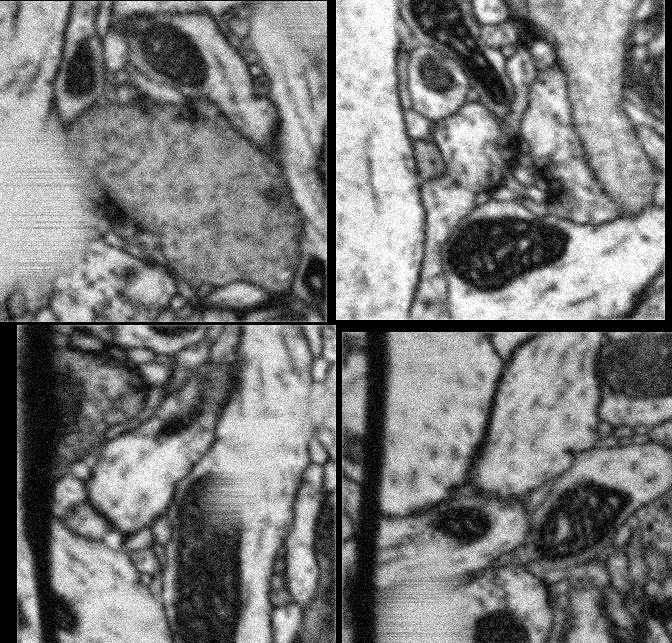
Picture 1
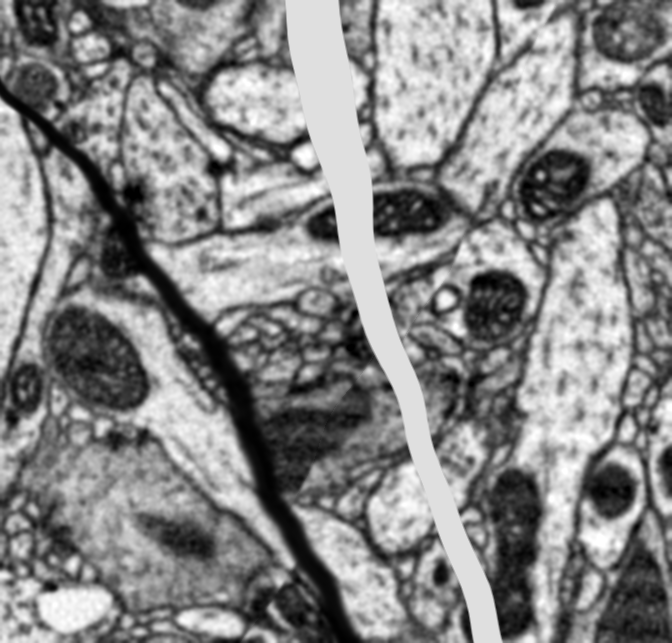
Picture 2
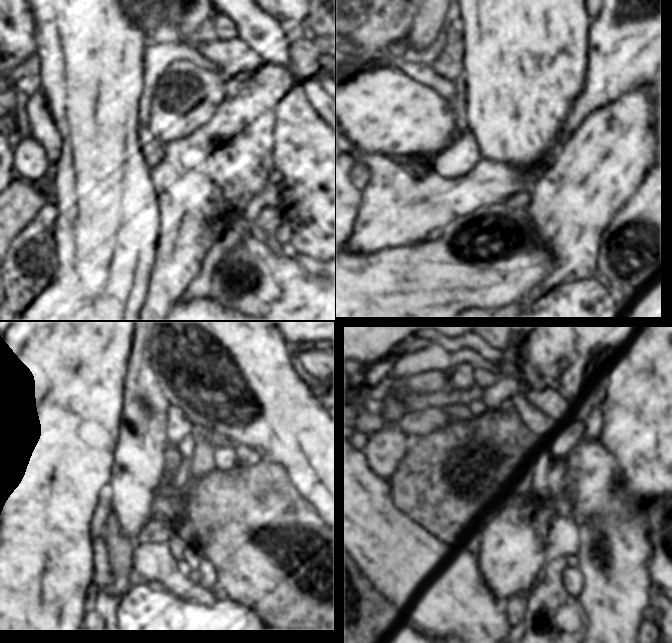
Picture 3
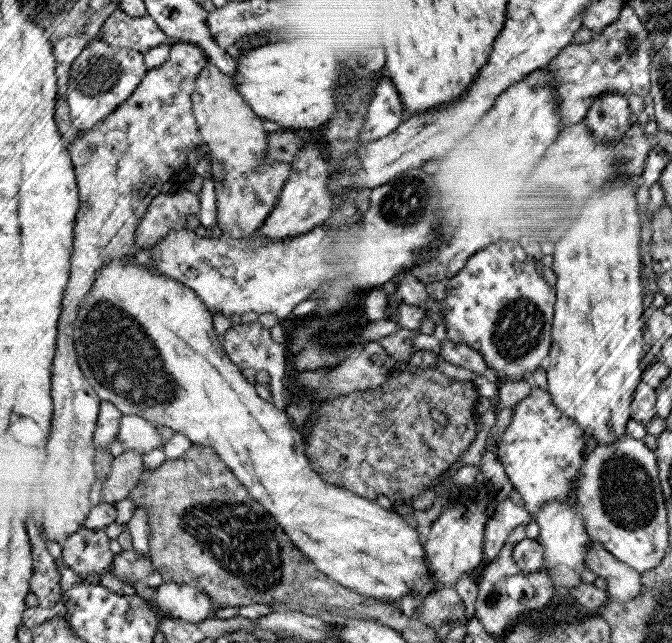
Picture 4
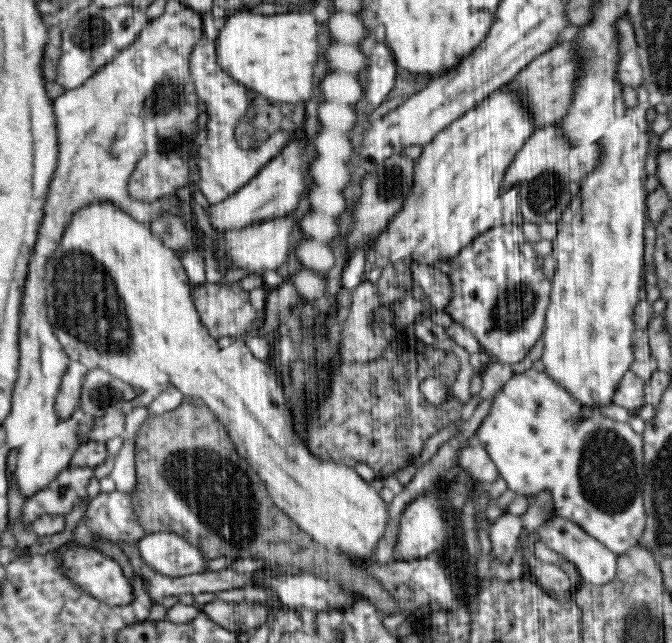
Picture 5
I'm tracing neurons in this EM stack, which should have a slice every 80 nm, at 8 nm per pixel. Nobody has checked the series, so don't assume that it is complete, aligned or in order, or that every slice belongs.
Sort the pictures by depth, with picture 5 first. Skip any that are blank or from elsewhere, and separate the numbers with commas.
5, 4, 3, 2, 1

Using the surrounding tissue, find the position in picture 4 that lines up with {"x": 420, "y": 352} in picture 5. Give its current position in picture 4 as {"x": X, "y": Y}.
{"x": 429, "y": 383}

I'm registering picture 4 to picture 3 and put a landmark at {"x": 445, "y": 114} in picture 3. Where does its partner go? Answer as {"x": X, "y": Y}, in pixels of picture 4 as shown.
{"x": 364, "y": 79}

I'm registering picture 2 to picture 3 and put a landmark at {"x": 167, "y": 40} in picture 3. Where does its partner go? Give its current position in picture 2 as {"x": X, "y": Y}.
{"x": 18, "y": 34}

